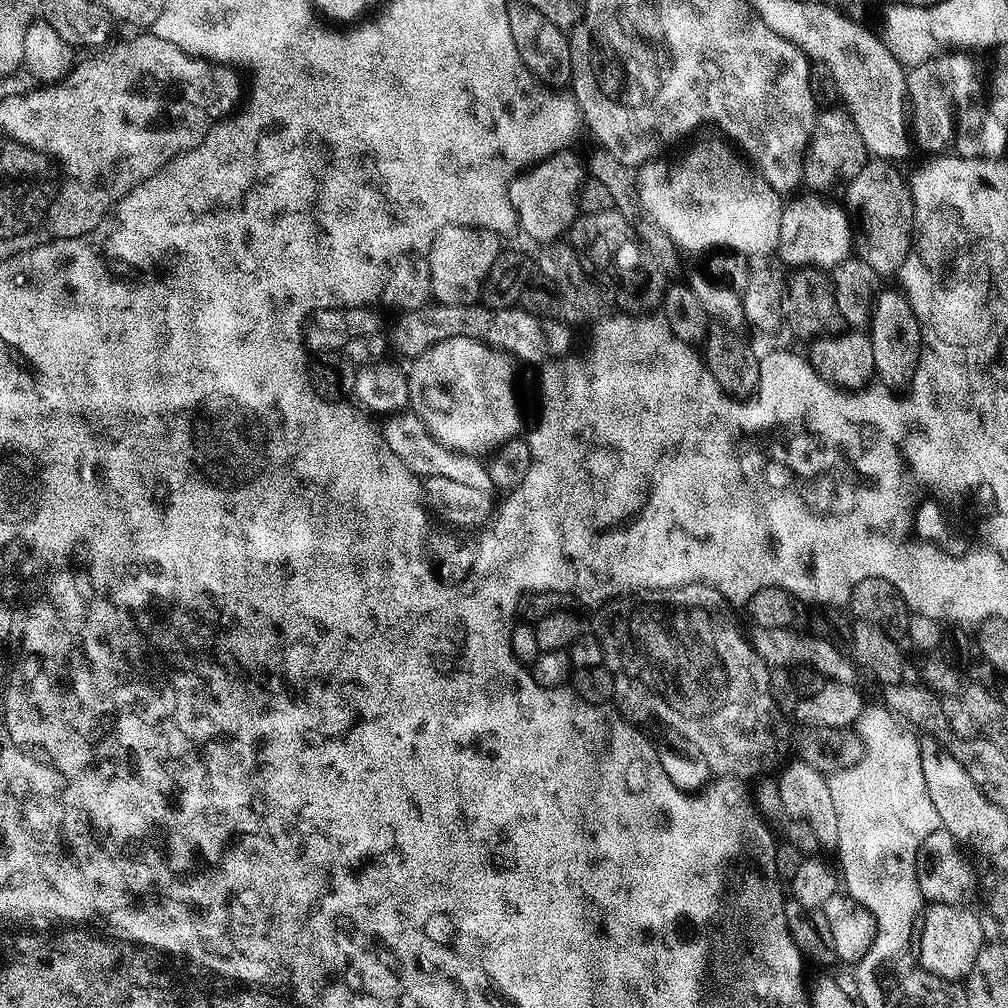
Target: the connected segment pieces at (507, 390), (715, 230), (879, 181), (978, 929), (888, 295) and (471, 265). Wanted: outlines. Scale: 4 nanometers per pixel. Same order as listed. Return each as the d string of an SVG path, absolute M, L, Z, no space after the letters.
M448 338L430 346L407 369L408 403L425 432L442 446L465 456L491 453L520 433L513 357L474 338Z
M727 139L700 140L684 152L681 160L669 166L664 158L641 164L634 176L634 195L649 221L655 224L677 249L703 254L713 248L733 248L749 258L760 256L777 247L779 243L781 195L773 191L756 171L738 155L737 149Z
M869 158L865 160L862 170L854 174L854 178L847 181L844 192L843 203L846 211L854 225L854 252L870 270L876 272L877 277L884 278L891 274L899 273L902 262L906 262L906 254L912 248L912 233L914 225L910 219L909 209L906 207L906 200L900 197L900 192L907 193L910 188L906 176L899 172L897 165L891 160L877 160Z
M929 903L920 913L918 935L914 940L914 948L920 951L919 967L938 978L963 981L970 970L974 970L974 962L978 962L978 954L985 943L980 917L968 906Z
M877 291L872 302L872 319L869 320L866 334L874 346L874 376L881 384L893 390L904 390L914 378L914 370L920 357L920 323L916 321L914 310L903 292Z
M446 226L434 234L426 249L432 300L438 304L466 304L477 299L480 283L502 251L501 237L470 226Z

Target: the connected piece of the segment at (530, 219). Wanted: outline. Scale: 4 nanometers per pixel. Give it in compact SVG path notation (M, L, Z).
M572 150L553 152L539 164L515 175L508 181L508 198L516 215L519 231L532 240L556 242L571 228L578 213L576 191L586 178L586 168Z

